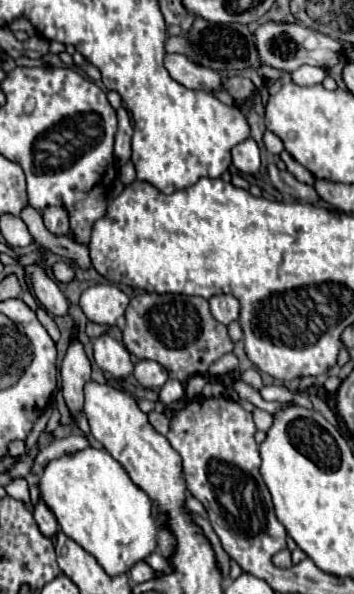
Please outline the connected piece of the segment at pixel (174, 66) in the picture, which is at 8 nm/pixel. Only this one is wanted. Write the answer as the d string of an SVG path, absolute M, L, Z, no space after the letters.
M166 53L164 67L174 81L178 81L180 85L184 85L188 89L204 89L204 91L222 89L222 77L216 71L196 65L186 55Z

